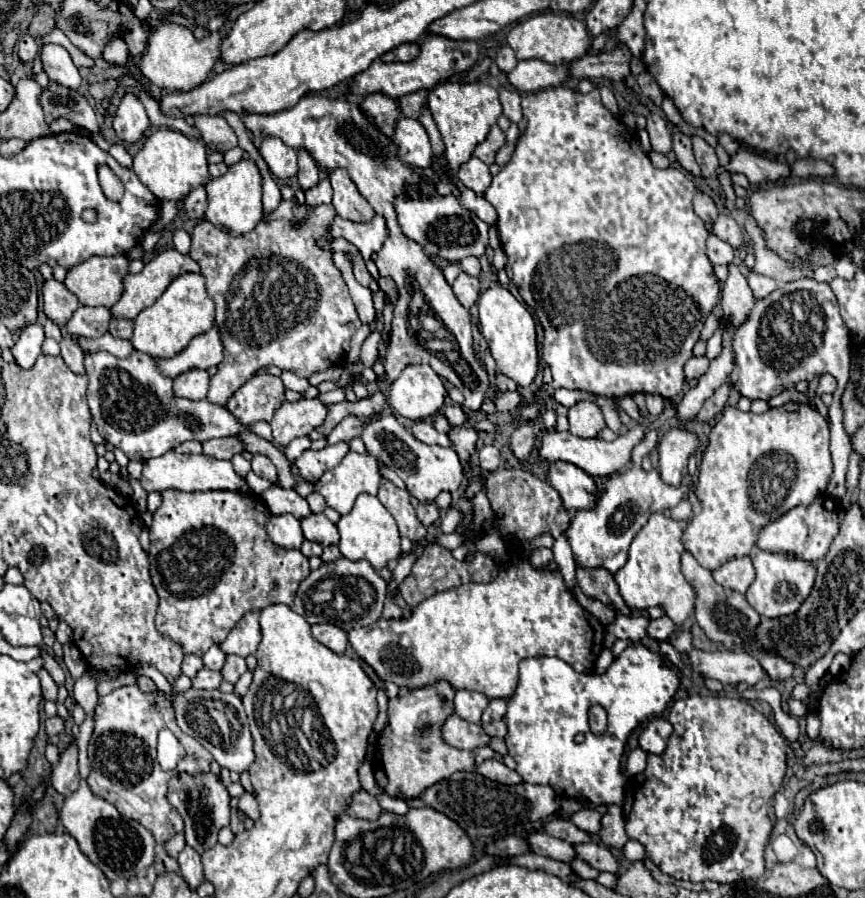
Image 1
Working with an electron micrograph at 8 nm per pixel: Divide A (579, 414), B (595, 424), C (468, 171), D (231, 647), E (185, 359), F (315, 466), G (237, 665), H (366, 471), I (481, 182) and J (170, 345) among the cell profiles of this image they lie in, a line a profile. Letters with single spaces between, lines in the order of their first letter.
A B
C I
D
E
F
G
H
J

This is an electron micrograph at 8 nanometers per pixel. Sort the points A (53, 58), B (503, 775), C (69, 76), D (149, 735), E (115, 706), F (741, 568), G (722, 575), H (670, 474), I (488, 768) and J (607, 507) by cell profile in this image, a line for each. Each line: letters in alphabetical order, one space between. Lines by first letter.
A C
B I
D E
F G
H
J

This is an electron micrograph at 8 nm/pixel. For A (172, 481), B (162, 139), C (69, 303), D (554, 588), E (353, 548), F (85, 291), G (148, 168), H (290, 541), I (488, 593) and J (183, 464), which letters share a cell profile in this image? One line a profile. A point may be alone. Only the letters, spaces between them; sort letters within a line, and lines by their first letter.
A J
B G
C
D I
E
F
H

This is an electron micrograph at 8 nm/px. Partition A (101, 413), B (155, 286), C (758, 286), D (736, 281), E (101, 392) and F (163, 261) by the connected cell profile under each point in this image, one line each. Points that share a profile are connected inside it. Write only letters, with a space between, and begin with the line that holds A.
A E
B F
C
D

